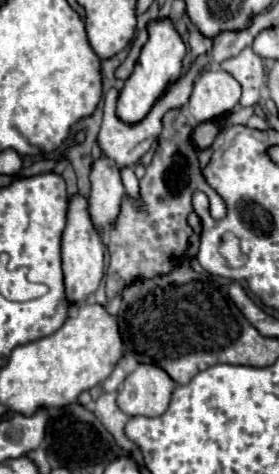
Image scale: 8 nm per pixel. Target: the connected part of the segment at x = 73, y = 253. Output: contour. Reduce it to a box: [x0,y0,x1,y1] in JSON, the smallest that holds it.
[62,194,104,304]

